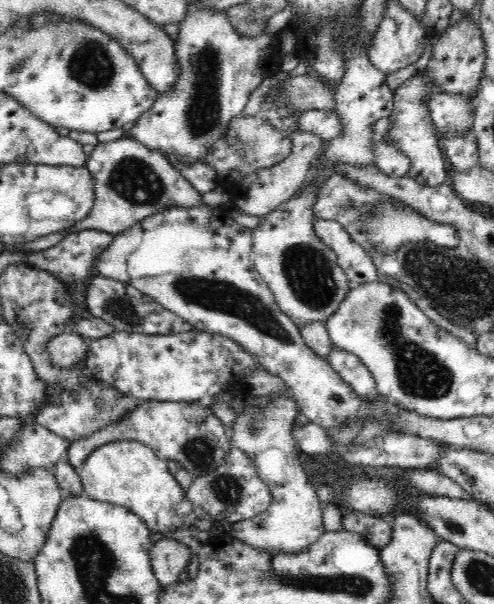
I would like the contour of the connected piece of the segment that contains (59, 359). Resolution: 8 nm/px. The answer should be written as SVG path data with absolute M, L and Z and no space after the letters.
M73 332L60 333L47 342L47 351L52 364L60 368L77 365L88 352L90 338Z

